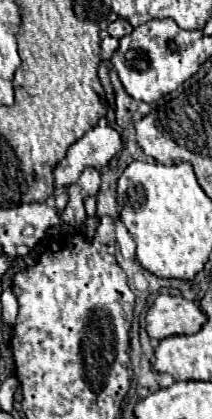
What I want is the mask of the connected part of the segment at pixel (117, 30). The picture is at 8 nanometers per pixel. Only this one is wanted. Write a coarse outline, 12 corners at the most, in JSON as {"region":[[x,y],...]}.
{"region":[[117,18],[109,24],[107,32],[123,38],[133,32],[127,20]]}

